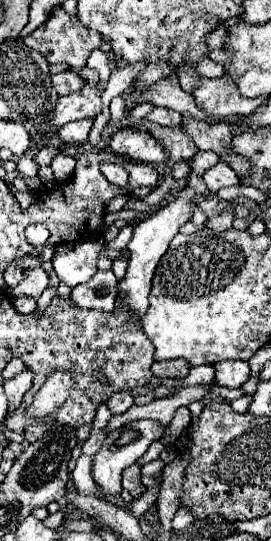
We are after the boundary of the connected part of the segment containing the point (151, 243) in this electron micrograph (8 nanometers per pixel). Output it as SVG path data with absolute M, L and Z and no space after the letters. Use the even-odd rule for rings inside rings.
M198 150L192 158L192 170L190 170L190 176L188 176L188 182L186 182L186 188L182 192L178 192L178 196L170 202L166 202L160 210L156 210L154 214L150 214L146 220L142 220L140 224L136 224L134 228L134 234L132 234L132 240L128 242L128 252L130 252L130 258L128 258L128 270L126 270L126 276L124 280L120 280L120 294L124 298L124 302L130 306L132 314L136 318L142 318L144 312L148 310L148 294L150 294L150 282L152 282L152 274L160 262L160 258L166 254L168 246L170 246L170 240L178 234L178 228L182 224L186 224L192 214L194 214L194 206L196 206L196 198L198 196L208 196L210 190L206 188L206 184L202 182L202 174L216 166L220 162L220 154L218 152L202 152Z

